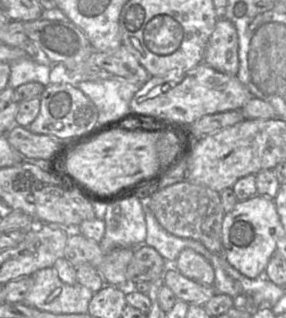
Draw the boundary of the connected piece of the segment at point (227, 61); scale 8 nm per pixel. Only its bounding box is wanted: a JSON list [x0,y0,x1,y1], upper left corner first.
[203,18,239,76]

